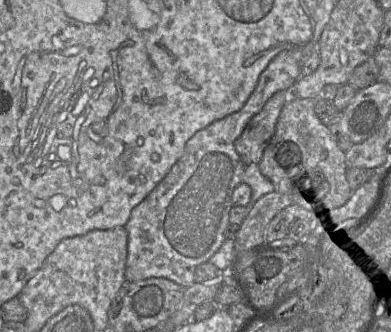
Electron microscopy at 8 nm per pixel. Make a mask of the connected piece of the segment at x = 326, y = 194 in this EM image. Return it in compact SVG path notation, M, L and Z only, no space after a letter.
M291 96L279 114L267 152L258 166L261 174L272 182L275 192L288 195L293 206L312 217L321 217L344 204L354 191L346 179L345 153L338 147L328 127L317 117L314 100Z

